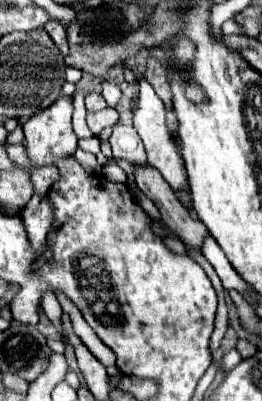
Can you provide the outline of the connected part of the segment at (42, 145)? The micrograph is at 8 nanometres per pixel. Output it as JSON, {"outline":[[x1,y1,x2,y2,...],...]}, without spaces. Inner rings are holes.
{"outline":[[60,97,52,107,32,115,24,123,24,147,32,165,54,165,62,157,72,157,78,149,78,137,72,131,72,97]]}

